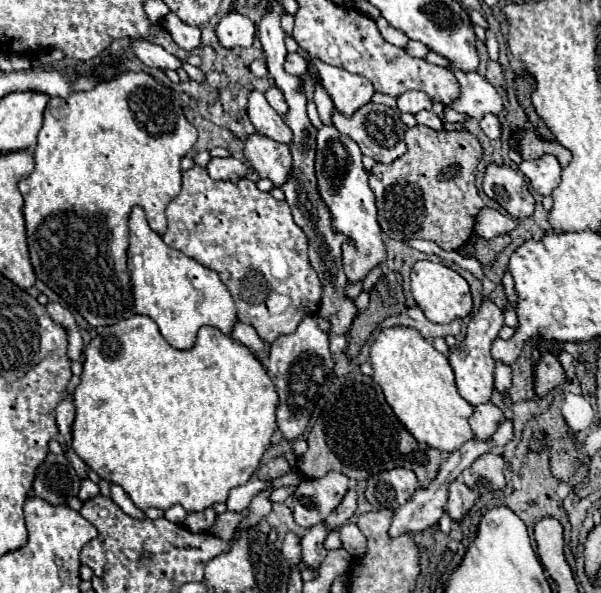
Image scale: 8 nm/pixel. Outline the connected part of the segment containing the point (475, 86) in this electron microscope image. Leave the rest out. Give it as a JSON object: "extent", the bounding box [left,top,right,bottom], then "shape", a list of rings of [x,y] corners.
{"extent":[424,52,504,120],"shape":[[[428,52],[424,60],[430,62],[430,64],[448,66],[448,70],[452,70],[454,76],[458,78],[462,96],[456,100],[456,104],[452,104],[452,108],[456,112],[464,112],[464,114],[480,120],[486,114],[496,114],[498,116],[504,110],[502,98],[498,96],[498,92],[494,90],[494,86],[484,76],[480,76],[478,72],[456,72],[448,64],[448,60],[436,56],[434,52]]]}

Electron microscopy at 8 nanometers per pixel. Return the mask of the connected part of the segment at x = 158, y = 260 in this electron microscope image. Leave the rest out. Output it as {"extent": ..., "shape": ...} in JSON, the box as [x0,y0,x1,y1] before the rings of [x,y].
{"extent":[128,208,236,350],"shape":[[[134,208],[128,220],[130,226],[130,248],[128,248],[128,270],[132,276],[132,290],[136,300],[136,312],[150,316],[166,342],[178,350],[188,350],[196,342],[196,334],[202,326],[218,328],[222,334],[234,330],[236,306],[228,288],[220,278],[204,268],[200,262],[184,256],[180,250],[166,246],[144,216],[142,208]]]}

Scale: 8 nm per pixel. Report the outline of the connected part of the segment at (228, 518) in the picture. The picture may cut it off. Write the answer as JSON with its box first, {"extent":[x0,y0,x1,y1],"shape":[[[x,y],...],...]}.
{"extent":[212,512,248,540],"shape":[[[224,512],[218,516],[216,524],[212,526],[212,534],[214,536],[220,536],[222,540],[230,540],[232,534],[234,534],[234,528],[238,526],[238,522],[246,516],[248,512],[242,512],[242,514],[236,514],[236,512]]]}

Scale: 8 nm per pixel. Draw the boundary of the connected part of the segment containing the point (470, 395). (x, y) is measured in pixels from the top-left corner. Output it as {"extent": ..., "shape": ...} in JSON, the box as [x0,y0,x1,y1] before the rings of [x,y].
{"extent":[448,300,504,406],"shape":[[[490,300],[482,302],[478,314],[470,320],[470,324],[466,328],[464,342],[448,354],[448,362],[450,362],[454,376],[456,376],[458,392],[472,406],[490,402],[490,398],[492,398],[492,392],[494,392],[494,358],[490,354],[490,346],[492,346],[494,338],[498,338],[502,324],[504,324],[502,310],[498,306],[494,306],[494,302],[490,302]]]}

